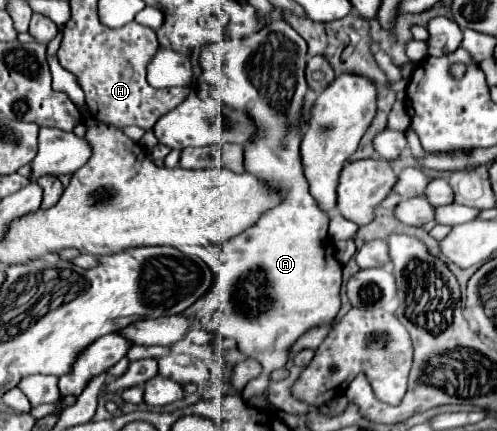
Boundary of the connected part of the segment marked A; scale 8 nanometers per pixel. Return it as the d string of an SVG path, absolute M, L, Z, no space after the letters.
M278 20L278 22L272 22L270 26L266 26L264 30L260 30L258 34L252 34L248 38L242 38L242 40L226 40L222 44L204 44L200 48L194 50L196 58L198 58L198 64L200 64L200 82L208 84L212 94L220 100L224 100L228 106L236 108L236 110L246 110L248 114L252 114L252 118L256 120L256 124L260 126L260 138L256 142L250 142L246 146L246 172L250 174L256 174L260 178L264 178L272 188L278 188L284 192L284 200L280 206L276 206L274 210L270 210L268 214L264 214L264 218L260 218L260 222L256 222L256 226L244 230L242 234L238 234L236 238L228 240L224 246L222 246L222 256L220 256L220 264L222 268L216 270L214 274L214 284L212 288L208 290L208 294L204 294L204 298L200 298L196 302L196 306L192 306L192 310L184 310L184 314L208 314L210 316L210 308L212 308L212 320L204 322L206 328L210 328L212 332L220 334L222 338L234 338L238 342L238 350L244 352L248 358L256 358L264 369L262 373L255 379L251 380L242 391L242 398L245 401L249 401L257 396L266 396L268 398L268 386L269 376L272 370L276 368L282 368L286 362L288 362L288 348L304 334L308 332L310 328L318 328L318 326L328 326L328 324L334 324L334 318L340 310L340 286L342 286L342 266L328 254L328 246L326 246L326 240L328 240L328 214L318 206L318 202L310 196L308 192L308 182L304 178L304 172L302 172L302 164L300 164L300 142L296 144L296 138L300 138L302 134L302 102L304 102L304 96L308 92L308 84L304 80L304 70L306 70L306 42L304 38L300 38L300 34L296 34L292 30L292 26L286 22L286 20Z

